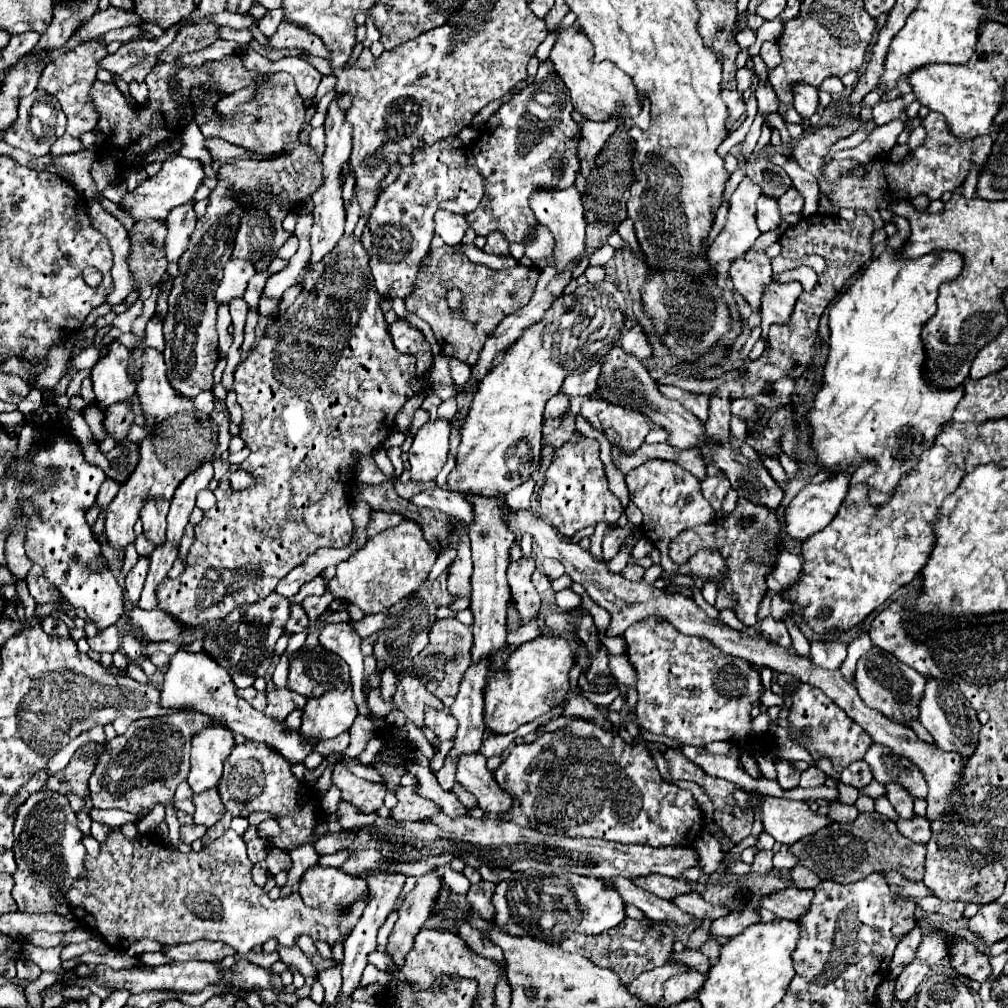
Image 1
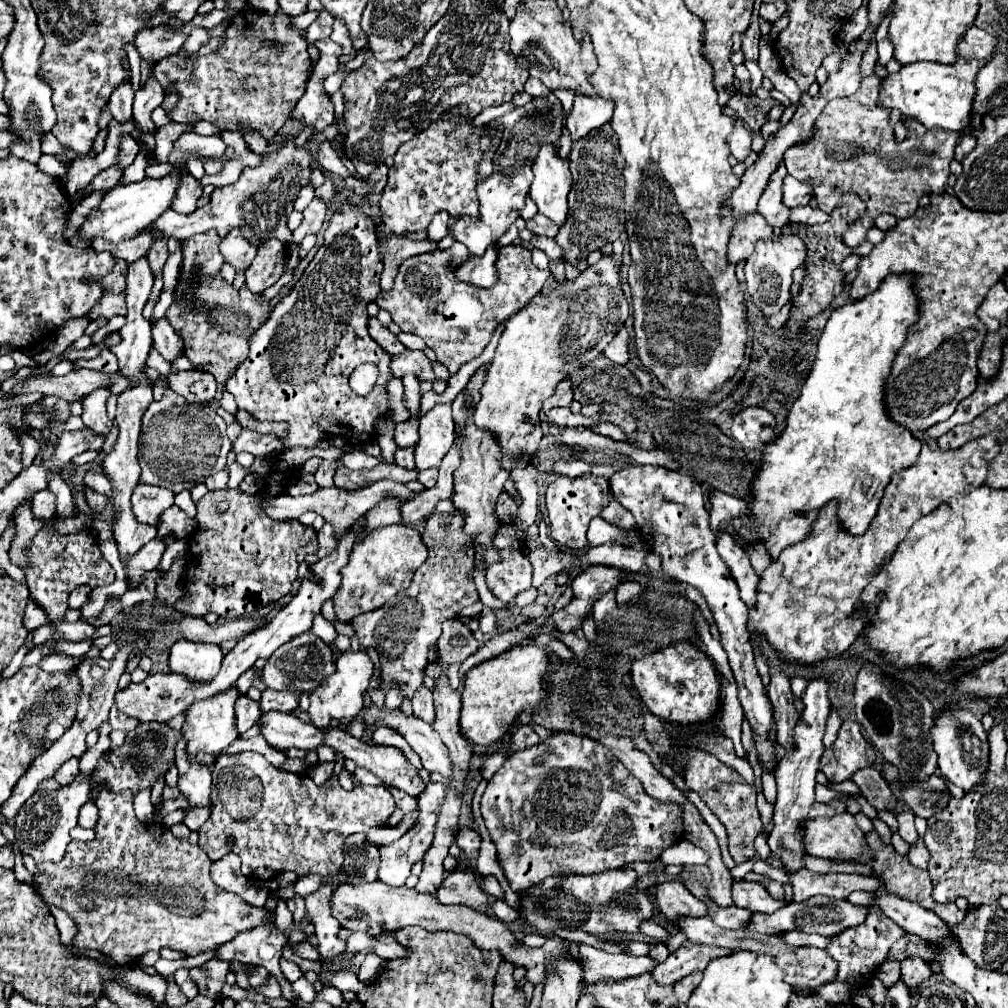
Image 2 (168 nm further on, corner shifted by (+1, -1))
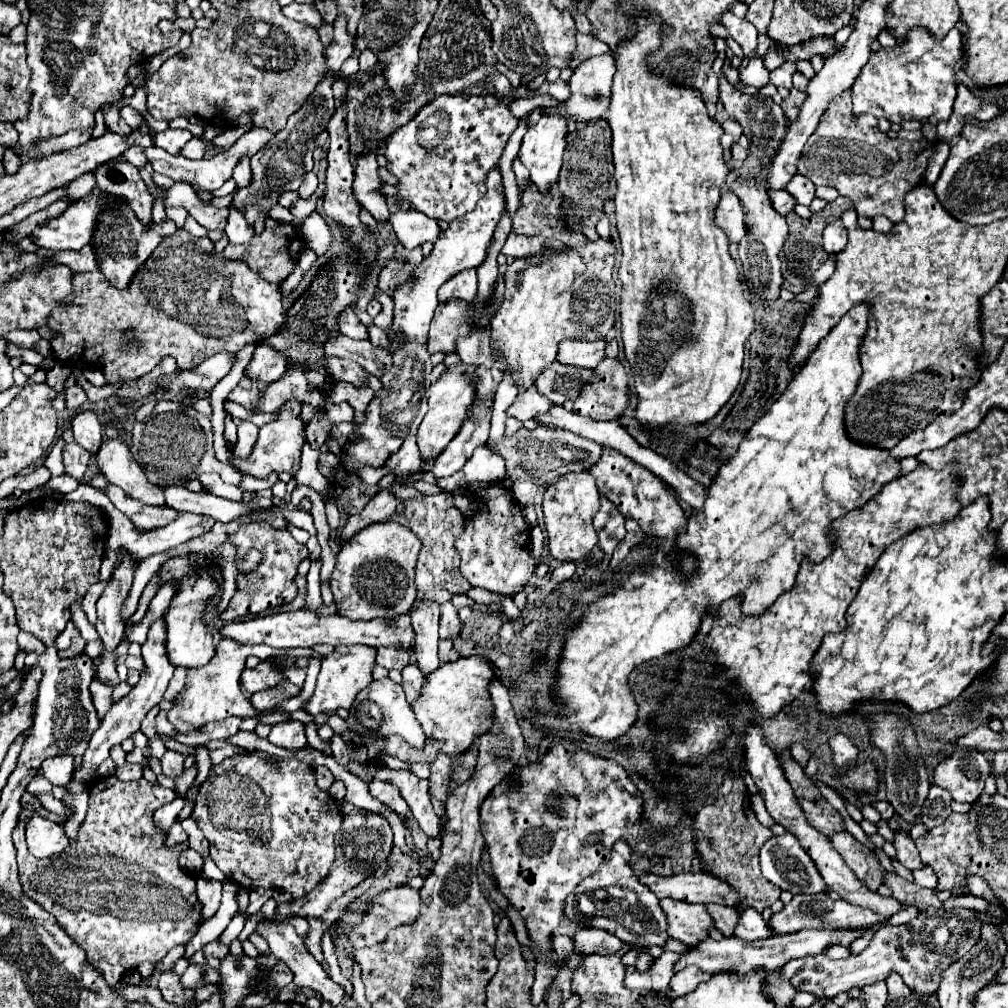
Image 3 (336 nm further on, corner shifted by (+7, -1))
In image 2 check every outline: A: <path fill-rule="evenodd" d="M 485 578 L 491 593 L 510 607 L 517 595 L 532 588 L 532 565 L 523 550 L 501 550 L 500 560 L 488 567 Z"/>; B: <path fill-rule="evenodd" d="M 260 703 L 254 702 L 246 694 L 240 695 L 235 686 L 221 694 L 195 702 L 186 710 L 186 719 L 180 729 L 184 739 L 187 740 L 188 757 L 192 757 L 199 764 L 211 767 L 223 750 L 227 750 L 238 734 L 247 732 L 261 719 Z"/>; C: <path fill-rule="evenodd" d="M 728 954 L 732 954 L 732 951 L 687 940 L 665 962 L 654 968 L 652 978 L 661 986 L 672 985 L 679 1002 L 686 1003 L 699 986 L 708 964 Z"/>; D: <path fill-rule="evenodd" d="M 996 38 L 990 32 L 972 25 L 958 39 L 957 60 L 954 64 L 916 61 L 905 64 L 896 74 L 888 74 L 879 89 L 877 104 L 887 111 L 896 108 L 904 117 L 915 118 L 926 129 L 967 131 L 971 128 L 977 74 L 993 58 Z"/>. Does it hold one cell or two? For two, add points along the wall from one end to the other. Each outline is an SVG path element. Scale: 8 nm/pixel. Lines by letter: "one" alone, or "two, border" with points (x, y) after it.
A: one
B: two, border (240, 695), (233, 707), (238, 733)
C: two, border (702, 972), (692, 971), (672, 985)
D: one

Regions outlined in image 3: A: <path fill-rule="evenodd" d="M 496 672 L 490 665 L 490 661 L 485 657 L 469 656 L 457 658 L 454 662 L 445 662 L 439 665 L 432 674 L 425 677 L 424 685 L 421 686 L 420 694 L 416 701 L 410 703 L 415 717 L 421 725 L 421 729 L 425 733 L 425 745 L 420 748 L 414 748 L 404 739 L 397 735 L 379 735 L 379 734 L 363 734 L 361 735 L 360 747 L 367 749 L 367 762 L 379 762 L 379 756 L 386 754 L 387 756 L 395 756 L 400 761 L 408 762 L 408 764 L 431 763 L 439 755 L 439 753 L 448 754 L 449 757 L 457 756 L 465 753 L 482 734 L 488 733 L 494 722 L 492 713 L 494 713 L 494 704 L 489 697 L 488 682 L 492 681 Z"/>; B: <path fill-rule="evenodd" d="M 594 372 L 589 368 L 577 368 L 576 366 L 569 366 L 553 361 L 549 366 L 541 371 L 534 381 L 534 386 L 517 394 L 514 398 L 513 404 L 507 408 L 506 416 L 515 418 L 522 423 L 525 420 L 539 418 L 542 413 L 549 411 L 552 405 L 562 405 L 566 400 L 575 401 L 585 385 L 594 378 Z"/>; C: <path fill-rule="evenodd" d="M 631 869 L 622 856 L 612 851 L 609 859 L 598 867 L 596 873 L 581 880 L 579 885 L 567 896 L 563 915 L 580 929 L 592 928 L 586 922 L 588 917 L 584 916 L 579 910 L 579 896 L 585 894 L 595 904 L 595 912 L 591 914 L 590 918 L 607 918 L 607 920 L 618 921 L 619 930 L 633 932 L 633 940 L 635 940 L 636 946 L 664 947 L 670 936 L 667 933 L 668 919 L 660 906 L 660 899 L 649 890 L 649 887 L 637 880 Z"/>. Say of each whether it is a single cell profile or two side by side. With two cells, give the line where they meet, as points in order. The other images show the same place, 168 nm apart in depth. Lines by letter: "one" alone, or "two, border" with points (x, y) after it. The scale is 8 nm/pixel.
A: one
B: two, border (534, 385), (543, 394), (552, 404)
C: one

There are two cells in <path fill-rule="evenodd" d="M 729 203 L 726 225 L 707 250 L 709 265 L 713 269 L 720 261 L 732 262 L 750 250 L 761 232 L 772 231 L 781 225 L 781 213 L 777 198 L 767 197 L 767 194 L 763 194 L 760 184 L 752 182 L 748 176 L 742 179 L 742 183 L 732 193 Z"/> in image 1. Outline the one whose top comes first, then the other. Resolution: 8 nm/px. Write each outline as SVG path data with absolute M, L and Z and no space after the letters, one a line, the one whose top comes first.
M748 176L742 179L742 183L740 183L736 191L732 193L729 201L730 205L728 207L726 225L724 225L722 231L718 233L718 237L712 241L712 245L710 245L710 248L707 250L709 265L711 265L713 269L717 267L720 261L732 262L736 260L737 257L740 257L740 255L746 253L746 251L752 248L758 236L761 235L757 226L756 200L762 195L760 184L752 182Z
M763 194L756 200L757 226L762 233L777 229L781 225L781 213L777 198L767 197Z

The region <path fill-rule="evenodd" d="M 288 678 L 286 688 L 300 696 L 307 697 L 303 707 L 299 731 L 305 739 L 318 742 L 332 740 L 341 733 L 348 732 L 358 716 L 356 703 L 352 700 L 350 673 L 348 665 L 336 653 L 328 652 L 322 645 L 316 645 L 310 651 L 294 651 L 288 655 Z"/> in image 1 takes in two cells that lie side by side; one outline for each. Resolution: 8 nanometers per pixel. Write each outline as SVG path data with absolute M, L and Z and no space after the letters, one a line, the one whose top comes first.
M316 645L310 651L294 651L288 655L290 665L288 665L288 678L286 688L300 696L316 698L331 689L345 690L351 682L348 665L336 653L328 652L322 645Z
M350 684L345 690L331 689L320 697L307 698L299 728L303 737L318 742L332 740L348 732L358 716L357 705L352 698Z

